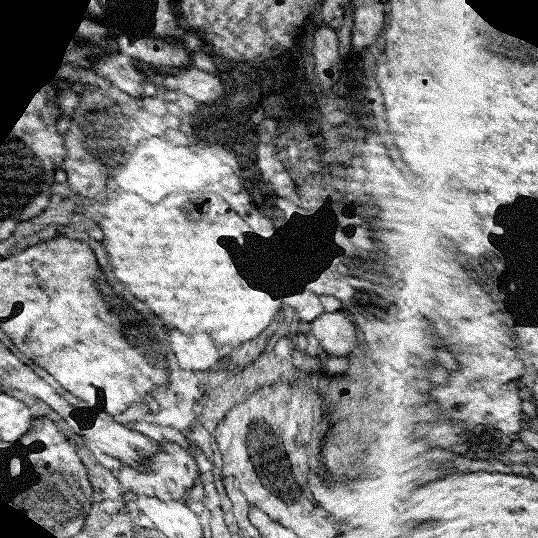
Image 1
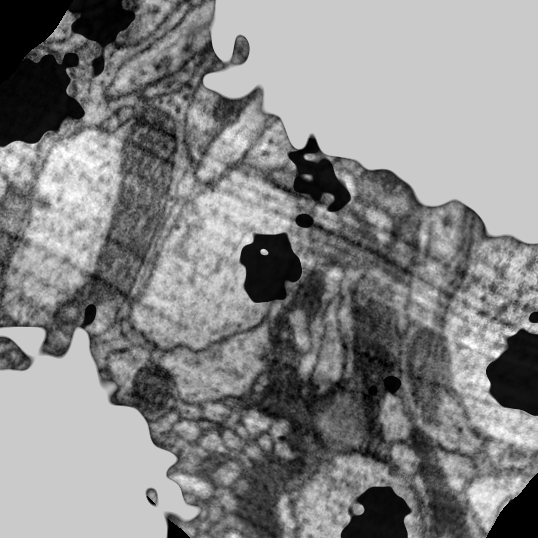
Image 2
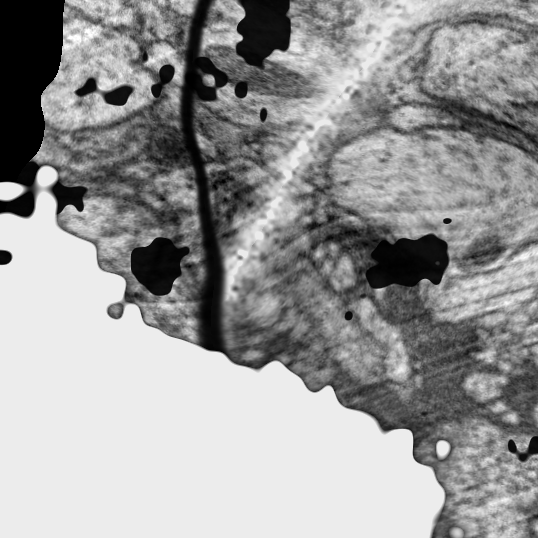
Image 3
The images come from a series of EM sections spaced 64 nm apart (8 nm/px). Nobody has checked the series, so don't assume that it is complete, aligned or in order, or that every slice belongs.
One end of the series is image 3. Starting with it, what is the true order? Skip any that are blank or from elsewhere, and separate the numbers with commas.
3, 1, 2

